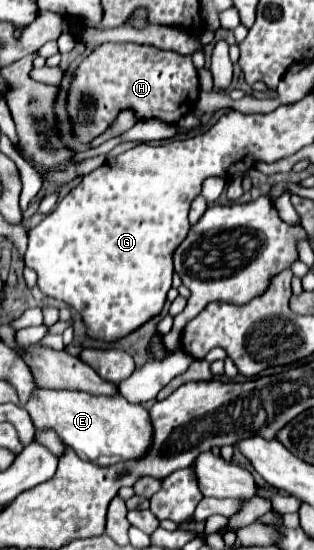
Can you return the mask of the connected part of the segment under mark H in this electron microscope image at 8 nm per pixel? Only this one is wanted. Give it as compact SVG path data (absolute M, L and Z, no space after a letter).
M103 42L73 70L67 90L67 114L73 126L73 134L81 142L91 142L115 122L121 110L131 110L137 120L155 118L167 124L177 124L183 116L195 110L197 98L199 98L199 80L191 56L179 56L175 52L165 52L155 46L143 46L133 42Z

